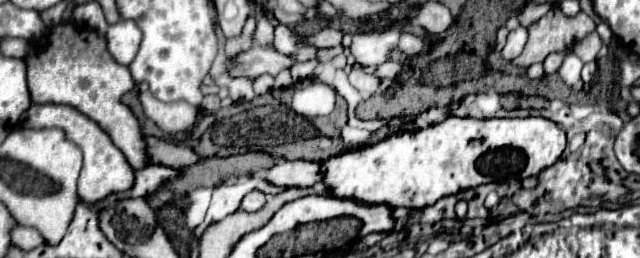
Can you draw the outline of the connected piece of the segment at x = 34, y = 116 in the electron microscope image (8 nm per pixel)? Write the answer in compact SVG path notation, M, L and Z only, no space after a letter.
M31 105L19 119L19 127L27 129L61 129L69 141L73 141L83 153L83 171L79 175L77 193L85 203L95 203L105 199L111 193L125 191L133 185L133 169L127 163L125 155L107 139L107 133L99 129L97 123L91 123L85 115L79 115L73 107L67 105Z

